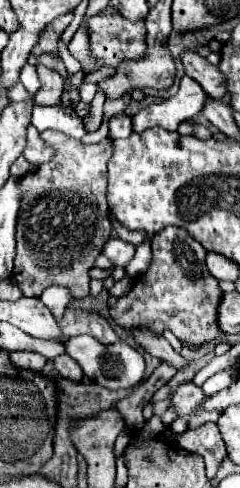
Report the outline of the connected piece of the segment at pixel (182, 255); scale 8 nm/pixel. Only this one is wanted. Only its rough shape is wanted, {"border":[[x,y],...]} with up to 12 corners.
{"border":[[184,228],[152,236],[148,272],[110,308],[126,330],[202,346],[222,290]]}

